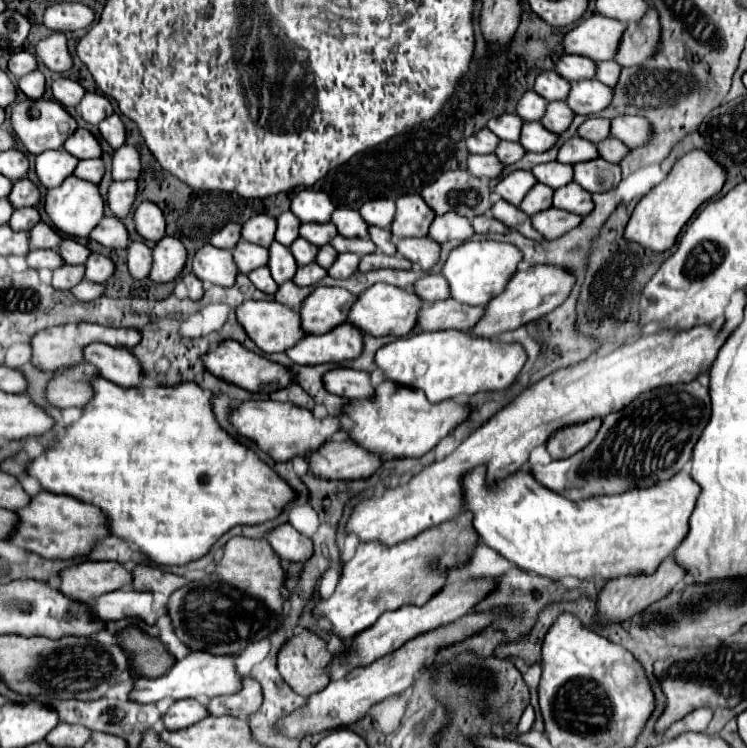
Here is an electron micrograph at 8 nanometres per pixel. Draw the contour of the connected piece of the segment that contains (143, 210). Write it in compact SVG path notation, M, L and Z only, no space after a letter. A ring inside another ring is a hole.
M142 201L134 207L132 217L134 217L134 227L136 227L138 235L142 235L144 239L156 241L156 239L164 237L166 223L164 223L164 215L158 205L154 205L150 201Z

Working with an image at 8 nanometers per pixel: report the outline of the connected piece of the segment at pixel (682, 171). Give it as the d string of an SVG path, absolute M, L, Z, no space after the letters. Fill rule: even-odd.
M704 151L686 153L682 159L676 161L668 177L640 199L626 225L624 239L628 243L638 243L654 253L662 253L670 249L678 233L686 225L686 221L704 201L720 193L724 181L726 181L726 171L710 155L706 155Z

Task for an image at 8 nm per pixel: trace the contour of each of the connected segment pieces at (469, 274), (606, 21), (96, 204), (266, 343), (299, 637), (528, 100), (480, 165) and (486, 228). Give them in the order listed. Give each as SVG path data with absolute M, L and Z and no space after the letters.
M466 241L454 247L448 259L442 265L442 275L448 281L450 297L464 303L464 305L480 305L484 307L490 299L504 289L510 275L516 271L518 263L522 261L522 253L510 243L498 241Z
M592 13L582 17L564 37L562 47L566 53L586 55L592 61L614 59L618 41L626 29L626 23L610 19L602 13Z
M70 175L66 181L62 181L62 185L46 191L44 209L46 209L48 217L52 219L54 227L60 233L64 233L68 237L84 239L92 231L92 227L96 227L96 223L102 219L102 215L104 215L104 201L102 201L102 197L98 193L98 187L94 183Z
M246 301L238 305L236 309L236 319L248 333L248 337L264 351L264 353L282 353L288 347L296 345L306 333L300 327L300 319L296 311L290 311L282 307L276 301Z
M310 629L288 637L278 651L278 671L282 679L302 697L310 697L322 691L330 679L322 675L332 655L326 651L326 643Z
M526 91L518 101L516 115L524 121L538 121L546 111L546 99L536 95L536 91Z
M490 153L490 155L468 155L466 169L478 179L492 179L492 177L498 177L502 173L504 165L498 161L498 157L494 153Z
M482 215L482 217L474 217L472 219L472 227L476 233L506 233L506 225L504 223L498 223L492 215Z

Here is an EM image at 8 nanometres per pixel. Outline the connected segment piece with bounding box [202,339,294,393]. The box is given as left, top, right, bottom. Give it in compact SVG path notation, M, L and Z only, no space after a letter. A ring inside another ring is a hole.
M226 339L226 341L218 343L216 349L210 349L202 357L202 363L212 375L216 375L216 377L220 377L220 379L224 379L224 381L228 381L232 385L238 385L238 387L242 387L246 391L252 391L252 393L276 391L276 389L286 387L294 379L294 371L290 371L290 369L286 369L286 367L282 367L278 363L272 363L272 361L252 353L252 351L248 351L238 341L232 341L232 339Z

